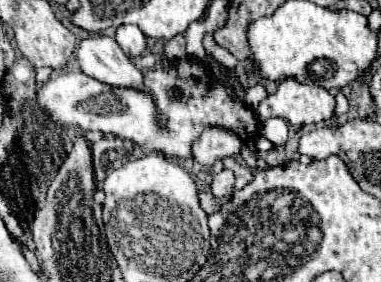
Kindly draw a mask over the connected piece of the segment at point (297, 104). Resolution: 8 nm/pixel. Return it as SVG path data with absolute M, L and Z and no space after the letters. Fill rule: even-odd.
M282 81L274 95L268 95L258 107L258 119L282 117L300 127L322 123L334 117L336 99L316 85L300 85L296 81Z

